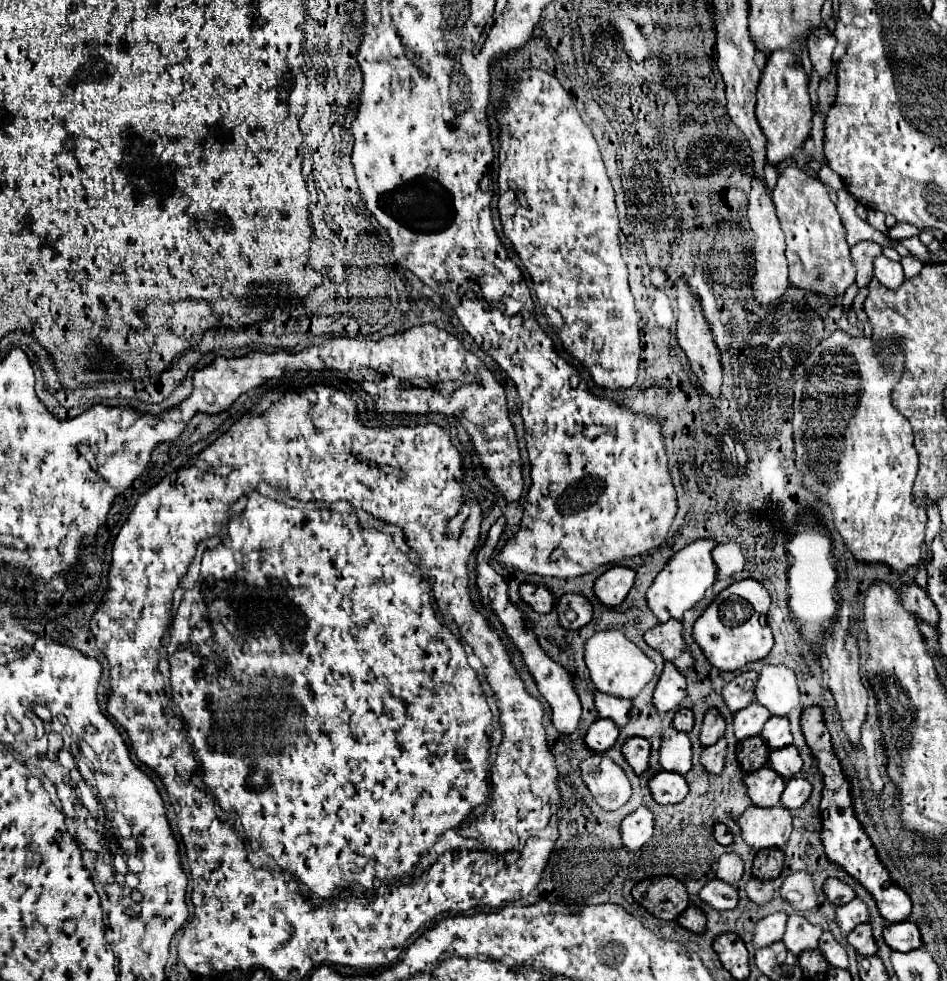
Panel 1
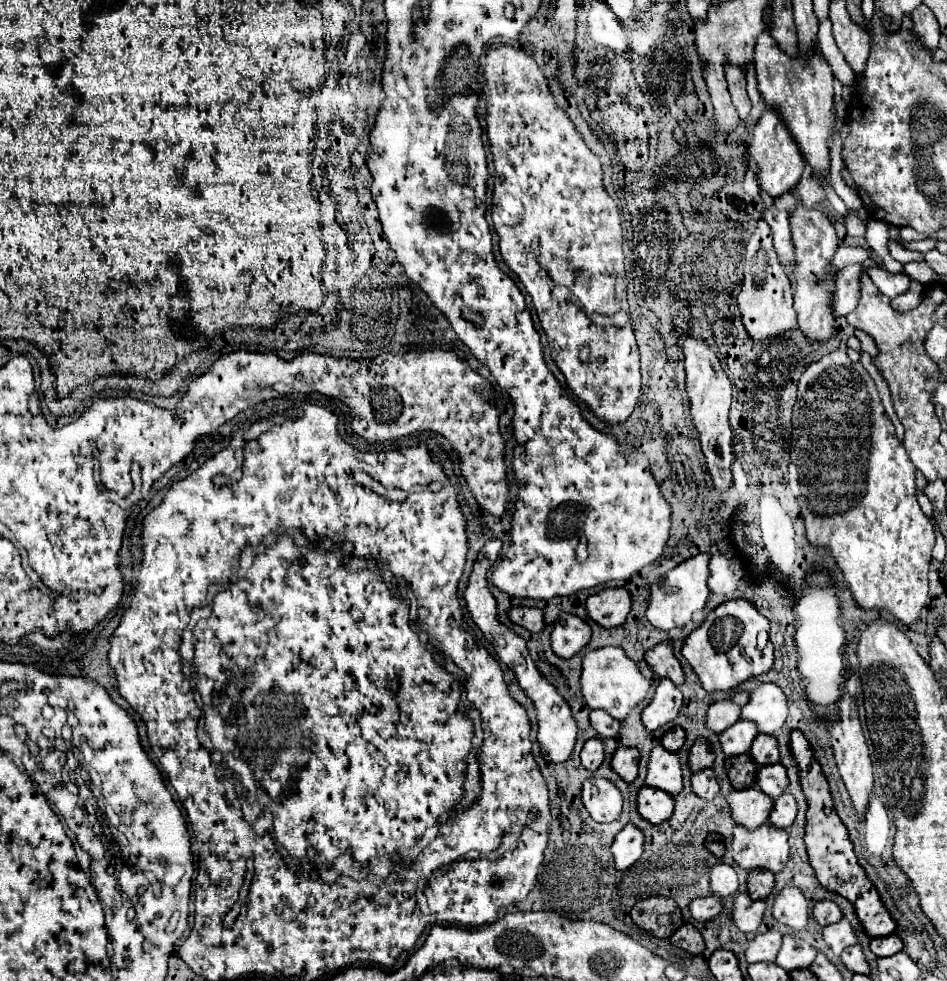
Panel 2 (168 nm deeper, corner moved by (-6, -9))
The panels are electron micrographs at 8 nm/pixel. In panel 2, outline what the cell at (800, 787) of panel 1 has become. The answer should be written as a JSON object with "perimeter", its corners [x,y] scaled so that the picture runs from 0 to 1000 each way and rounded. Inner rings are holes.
{"perimeter":[[[826,809],[819,818],[817,818],[817,824],[813,828],[813,838],[822,844],[832,844],[838,834],[841,834],[841,828],[843,828],[843,822],[841,822],[841,813],[834,811],[834,809]]]}

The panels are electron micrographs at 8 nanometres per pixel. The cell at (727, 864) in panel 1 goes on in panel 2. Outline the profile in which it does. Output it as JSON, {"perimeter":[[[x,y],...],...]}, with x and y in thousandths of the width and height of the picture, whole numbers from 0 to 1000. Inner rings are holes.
{"perimeter":[[[756,881],[750,889],[750,903],[754,907],[754,911],[762,913],[762,915],[769,915],[773,911],[779,909],[779,893],[777,893],[777,887],[771,883],[771,881]]]}

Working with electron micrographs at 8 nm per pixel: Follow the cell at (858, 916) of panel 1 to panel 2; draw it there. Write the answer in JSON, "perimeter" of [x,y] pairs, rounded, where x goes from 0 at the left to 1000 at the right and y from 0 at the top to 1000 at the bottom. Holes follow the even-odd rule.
{"perimeter":[[[887,938],[887,940],[876,942],[876,944],[870,946],[870,958],[879,966],[879,970],[883,975],[887,975],[887,970],[891,966],[895,966],[895,964],[906,960],[906,952],[904,952],[902,944],[895,938]]]}

